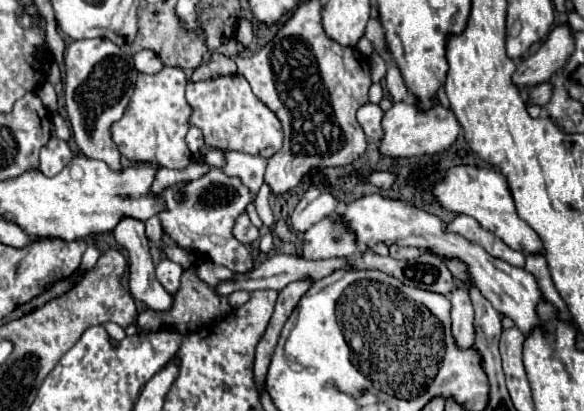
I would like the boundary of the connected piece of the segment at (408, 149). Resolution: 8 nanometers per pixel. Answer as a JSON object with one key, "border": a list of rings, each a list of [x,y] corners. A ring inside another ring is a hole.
{"border":[[[417,101],[395,103],[383,117],[383,129],[385,135],[381,139],[379,151],[389,157],[419,157],[429,153],[441,153],[449,149],[461,133],[461,125],[451,109],[443,107],[441,103],[435,103],[431,109],[421,109]]]}

